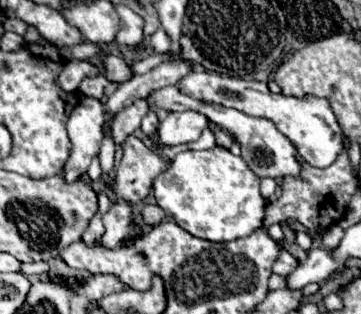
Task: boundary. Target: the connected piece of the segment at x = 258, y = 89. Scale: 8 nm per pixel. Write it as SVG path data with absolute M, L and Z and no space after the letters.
M198 70L190 72L178 81L178 87L184 89L184 93L200 99L200 101L208 101L208 103L218 103L224 107L232 107L238 109L246 115L252 117L268 117L274 121L274 125L278 127L280 133L284 133L298 149L298 153L316 167L328 167L338 153L342 151L342 133L340 127L336 123L336 117L328 105L328 101L318 99L318 97L306 97L306 99L296 99L296 97L284 97L284 95L276 95L270 93L266 83L251 80L246 81L240 77L228 77L228 75L220 75L220 73L208 73L206 70Z

